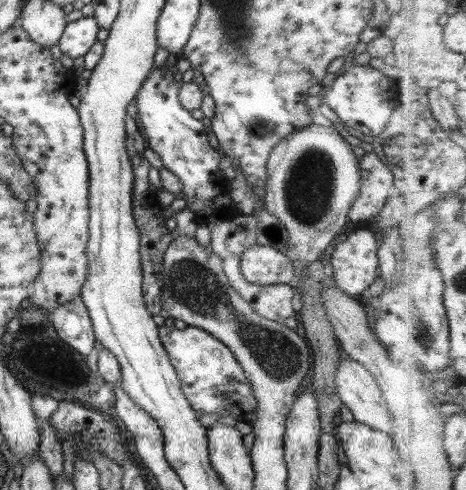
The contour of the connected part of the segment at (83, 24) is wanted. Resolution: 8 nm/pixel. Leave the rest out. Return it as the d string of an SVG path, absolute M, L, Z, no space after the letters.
M94 16L68 22L58 43L61 52L73 60L85 56L91 46L98 42L99 29Z

